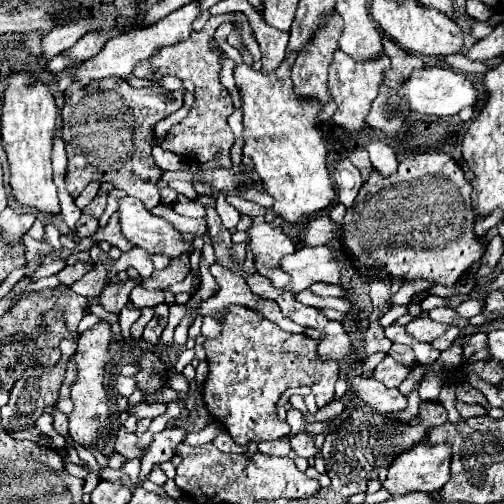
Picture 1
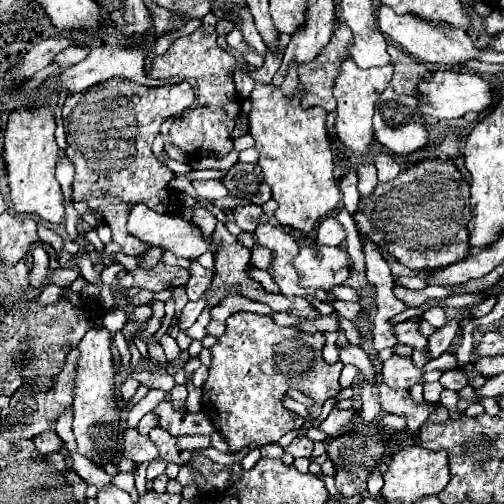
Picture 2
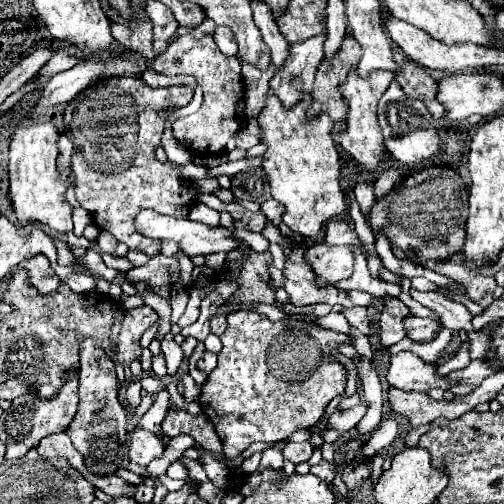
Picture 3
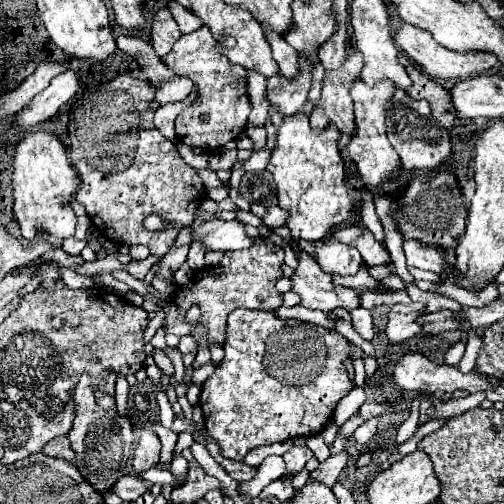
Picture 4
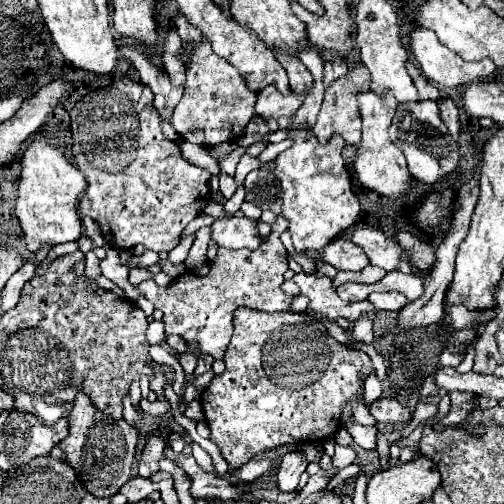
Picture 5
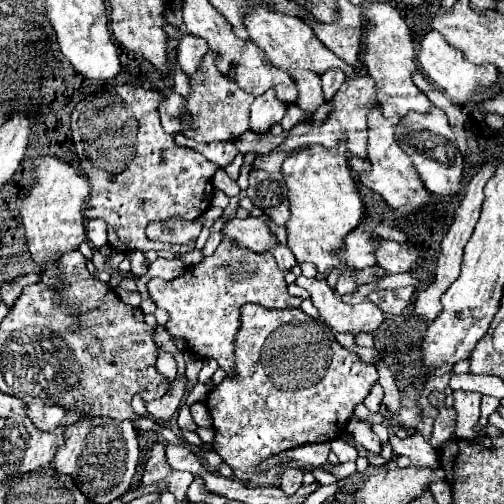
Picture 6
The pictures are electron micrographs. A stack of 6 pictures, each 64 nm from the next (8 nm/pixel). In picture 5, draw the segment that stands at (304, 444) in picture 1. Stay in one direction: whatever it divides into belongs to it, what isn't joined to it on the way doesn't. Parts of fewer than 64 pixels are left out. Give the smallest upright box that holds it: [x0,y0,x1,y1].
[278,452,308,492]

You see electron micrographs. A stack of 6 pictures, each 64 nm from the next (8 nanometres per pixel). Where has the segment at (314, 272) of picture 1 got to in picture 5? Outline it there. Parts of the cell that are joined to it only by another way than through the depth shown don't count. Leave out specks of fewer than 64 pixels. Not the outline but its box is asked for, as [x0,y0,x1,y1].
[322,238,368,272]

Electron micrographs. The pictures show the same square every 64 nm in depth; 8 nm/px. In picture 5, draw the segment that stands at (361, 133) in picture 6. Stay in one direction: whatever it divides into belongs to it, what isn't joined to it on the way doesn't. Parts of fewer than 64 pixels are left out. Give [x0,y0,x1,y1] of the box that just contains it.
[258,62,370,164]

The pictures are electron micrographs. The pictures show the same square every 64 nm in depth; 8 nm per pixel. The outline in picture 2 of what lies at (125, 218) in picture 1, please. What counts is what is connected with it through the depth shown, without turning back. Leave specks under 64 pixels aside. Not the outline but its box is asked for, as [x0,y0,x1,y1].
[126,204,216,260]

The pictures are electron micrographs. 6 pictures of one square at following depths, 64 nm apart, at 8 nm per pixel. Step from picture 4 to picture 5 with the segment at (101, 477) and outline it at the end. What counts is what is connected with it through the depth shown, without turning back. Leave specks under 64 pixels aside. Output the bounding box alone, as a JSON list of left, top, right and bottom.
[60,390,138,498]

